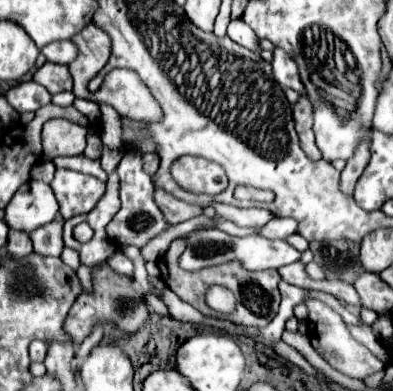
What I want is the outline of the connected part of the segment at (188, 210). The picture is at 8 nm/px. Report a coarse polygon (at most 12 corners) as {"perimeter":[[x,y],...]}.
{"perimeter":[[156,189],[156,199],[166,221],[172,225],[202,213],[198,205],[178,201]]}

